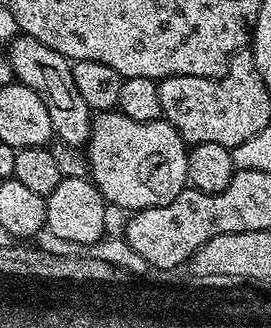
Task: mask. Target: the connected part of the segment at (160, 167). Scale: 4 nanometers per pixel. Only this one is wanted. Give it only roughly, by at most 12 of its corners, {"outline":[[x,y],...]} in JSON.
{"outline":[[92,121],[90,180],[123,211],[173,201],[190,153],[170,122]]}

